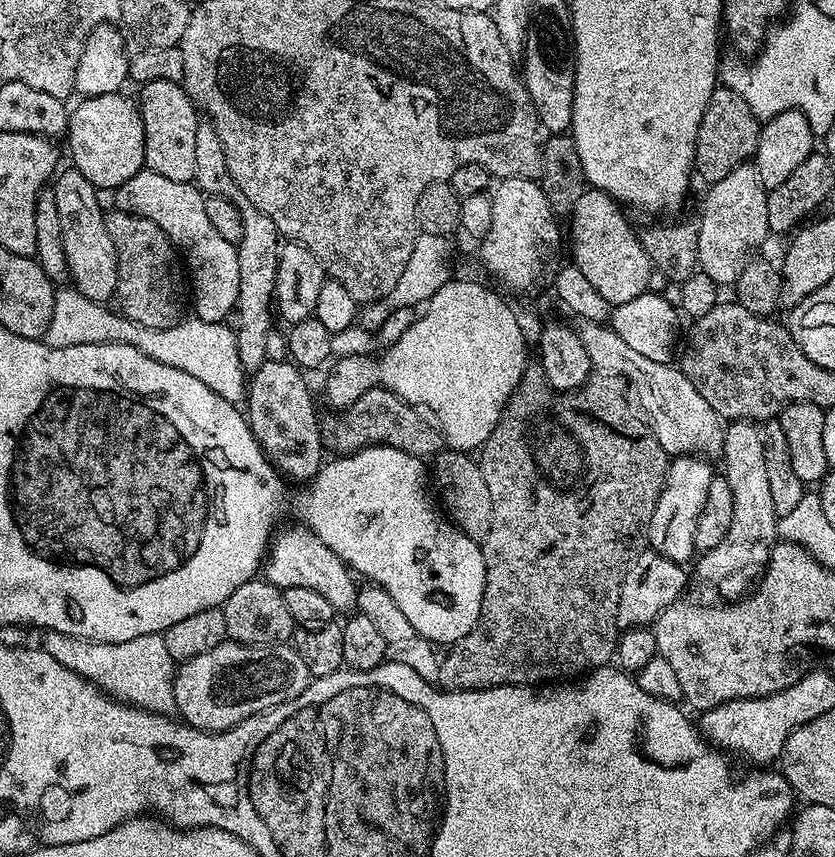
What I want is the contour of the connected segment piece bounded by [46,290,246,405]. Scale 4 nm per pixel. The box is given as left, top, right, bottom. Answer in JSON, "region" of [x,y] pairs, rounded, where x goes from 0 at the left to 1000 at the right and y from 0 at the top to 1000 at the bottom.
{"region":[[[90,338],[75,340],[68,340],[65,366],[60,366],[55,400],[61,406],[98,404],[107,399],[154,401],[199,427],[208,427],[208,432],[223,432],[223,436],[232,436],[237,446],[247,446],[247,450],[251,450],[256,460],[271,464],[277,471],[286,473],[293,466],[295,435],[285,418],[283,389],[272,377],[257,378],[222,371],[202,383],[176,383],[160,376],[154,369],[134,369],[128,354],[105,350],[103,343]]]}

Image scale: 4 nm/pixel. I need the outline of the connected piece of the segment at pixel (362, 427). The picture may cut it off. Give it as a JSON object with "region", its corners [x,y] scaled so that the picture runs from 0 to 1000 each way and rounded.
{"region":[[[451,450],[438,455],[438,460],[434,460],[434,464],[429,464],[419,475],[398,484],[402,485],[390,492],[388,490],[382,498],[387,522],[393,525],[399,523],[402,530],[420,530],[443,523],[447,518],[465,518],[492,532],[517,534],[533,522],[532,508],[521,494],[498,473],[487,471],[465,453]]]}

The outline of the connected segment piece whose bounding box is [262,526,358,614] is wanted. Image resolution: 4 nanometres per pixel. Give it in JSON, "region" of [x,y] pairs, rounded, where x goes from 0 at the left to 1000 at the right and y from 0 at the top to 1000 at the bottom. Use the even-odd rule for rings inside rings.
{"region":[[[363,614],[338,616],[323,631],[314,659],[315,676],[323,678],[329,686],[337,688],[347,684],[363,684],[377,688],[393,699],[404,716],[420,715],[428,708],[429,681],[425,681],[428,678],[418,659],[412,658],[410,651],[405,651],[405,646],[400,646],[400,642],[395,642],[395,637],[390,637],[390,632],[386,632],[386,628],[381,628],[381,623],[376,623],[370,616]]]}

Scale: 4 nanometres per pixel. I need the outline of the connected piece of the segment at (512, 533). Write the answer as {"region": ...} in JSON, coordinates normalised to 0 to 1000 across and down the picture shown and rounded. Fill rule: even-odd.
{"region":[[[646,427],[629,429],[620,450],[611,460],[599,484],[596,497],[582,511],[580,522],[574,524],[572,540],[582,560],[582,571],[590,587],[590,604],[586,621],[578,628],[580,641],[580,692],[572,721],[557,742],[549,744],[531,762],[527,771],[526,802],[533,807],[571,807],[583,803],[600,803],[607,798],[647,800],[653,796],[675,796],[681,791],[695,791],[701,786],[722,779],[737,767],[740,734],[740,698],[745,693],[745,674],[750,665],[764,651],[764,646],[777,638],[776,615],[783,604],[783,590],[798,564],[802,533],[778,506],[756,509],[738,499],[728,480],[738,476],[743,467],[733,457],[727,457],[719,448],[705,446],[689,457],[668,457],[656,449],[651,432]]]}

